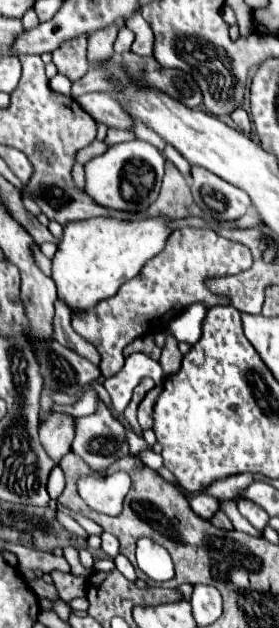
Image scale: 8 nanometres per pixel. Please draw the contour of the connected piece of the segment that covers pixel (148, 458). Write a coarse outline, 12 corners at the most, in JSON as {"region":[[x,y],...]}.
{"region":[[151,450],[137,454],[148,467],[157,470],[163,466],[161,454]]}

